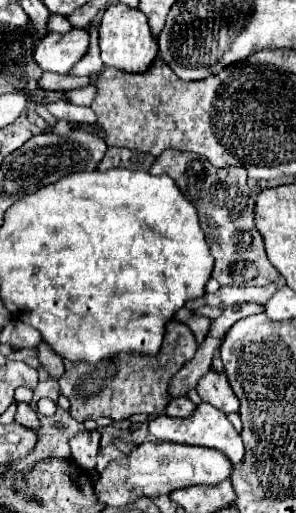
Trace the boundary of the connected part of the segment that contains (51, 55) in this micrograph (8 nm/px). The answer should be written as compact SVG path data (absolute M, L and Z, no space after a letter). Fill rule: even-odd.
M75 28L67 34L49 32L35 40L33 60L45 72L67 74L87 52L89 34L83 28Z

